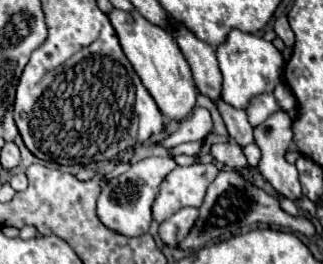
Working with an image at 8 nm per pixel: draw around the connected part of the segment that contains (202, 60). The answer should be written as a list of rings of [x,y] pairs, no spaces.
[[[181,27],[181,37],[175,37],[175,41],[191,65],[197,89],[211,101],[221,99],[221,71],[213,47],[197,39],[185,27]]]

